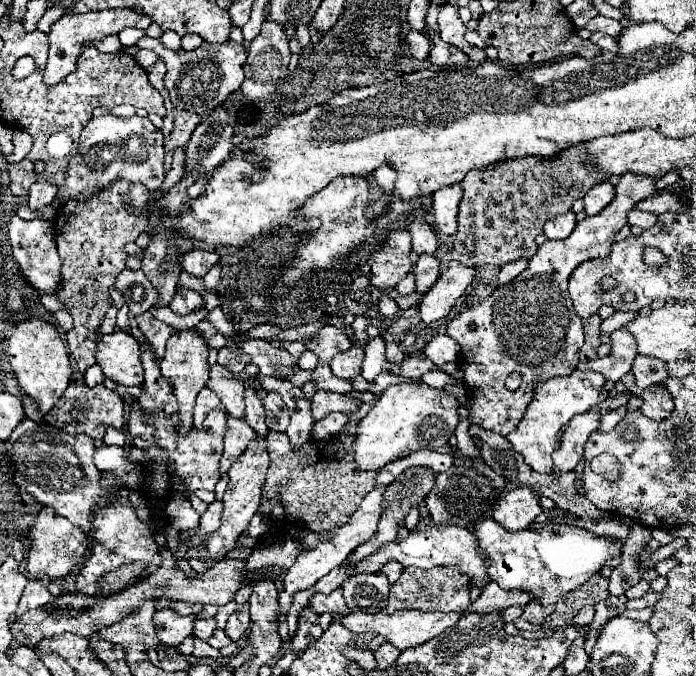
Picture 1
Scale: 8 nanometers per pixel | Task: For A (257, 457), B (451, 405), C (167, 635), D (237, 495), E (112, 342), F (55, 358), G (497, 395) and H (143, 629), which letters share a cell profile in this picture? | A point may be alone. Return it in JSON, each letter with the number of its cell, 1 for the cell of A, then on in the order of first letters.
{"A":1,"B":2,"C":3,"D":1,"E":4,"F":5,"G":6,"H":7}

